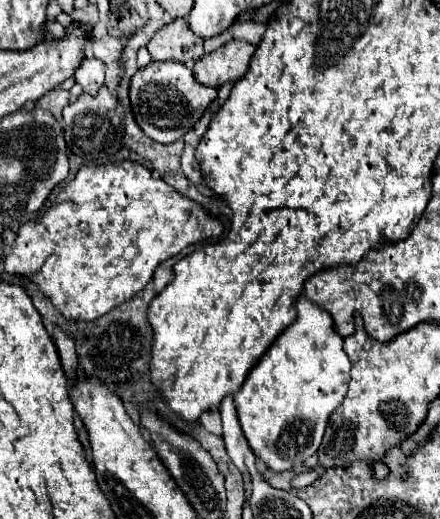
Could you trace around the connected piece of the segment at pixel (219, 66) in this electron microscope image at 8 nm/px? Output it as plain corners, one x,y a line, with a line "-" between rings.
229,40
215,52
205,54
195,64
193,74
203,86
211,86
211,88
219,88
227,82
237,82
247,74
253,52
255,46
251,46
249,42

